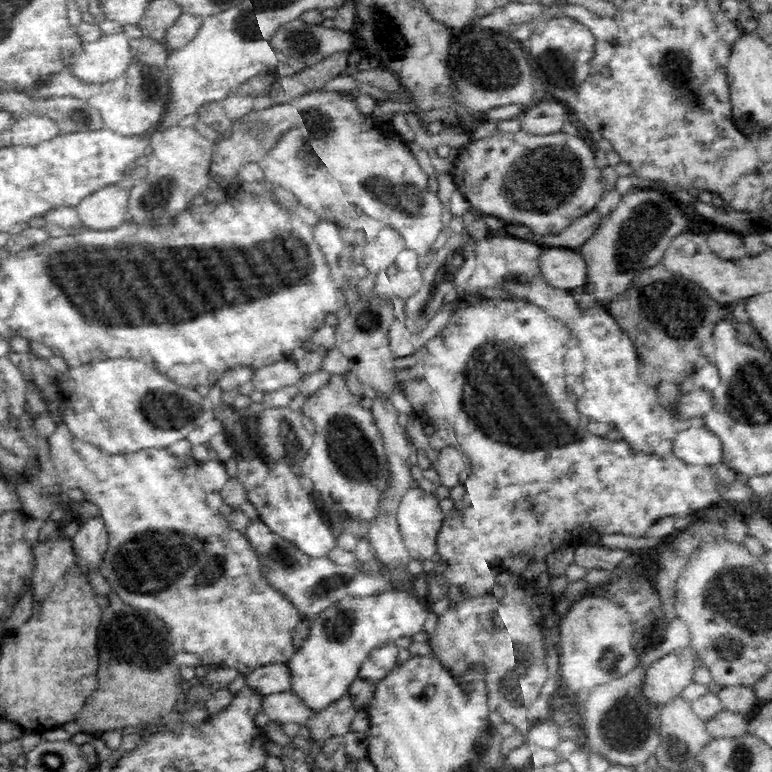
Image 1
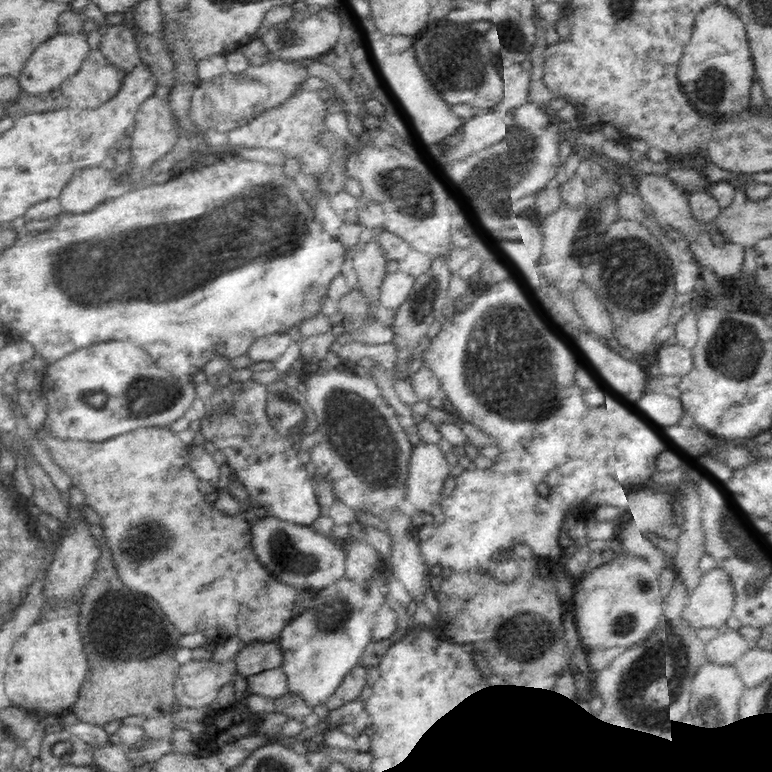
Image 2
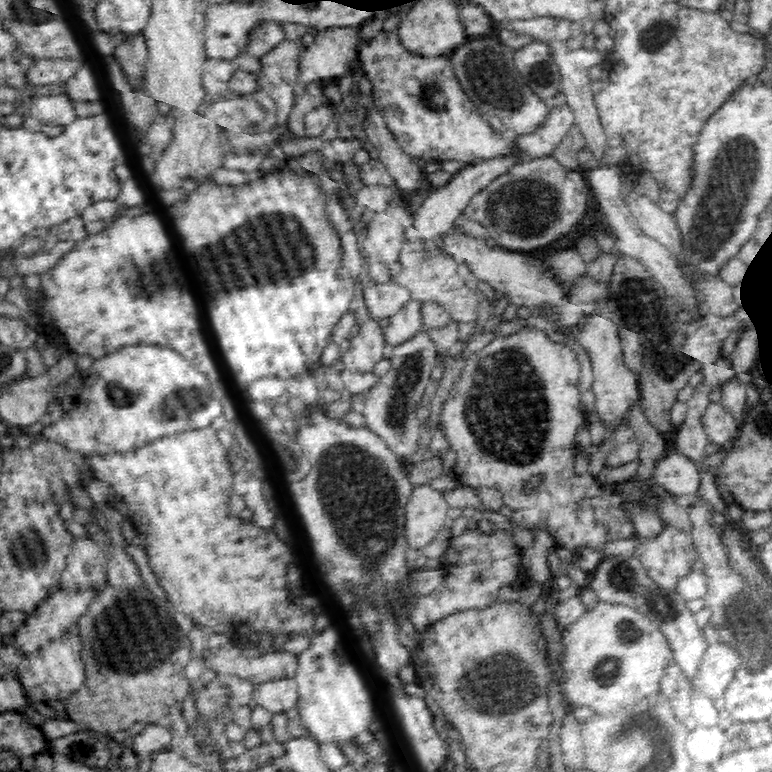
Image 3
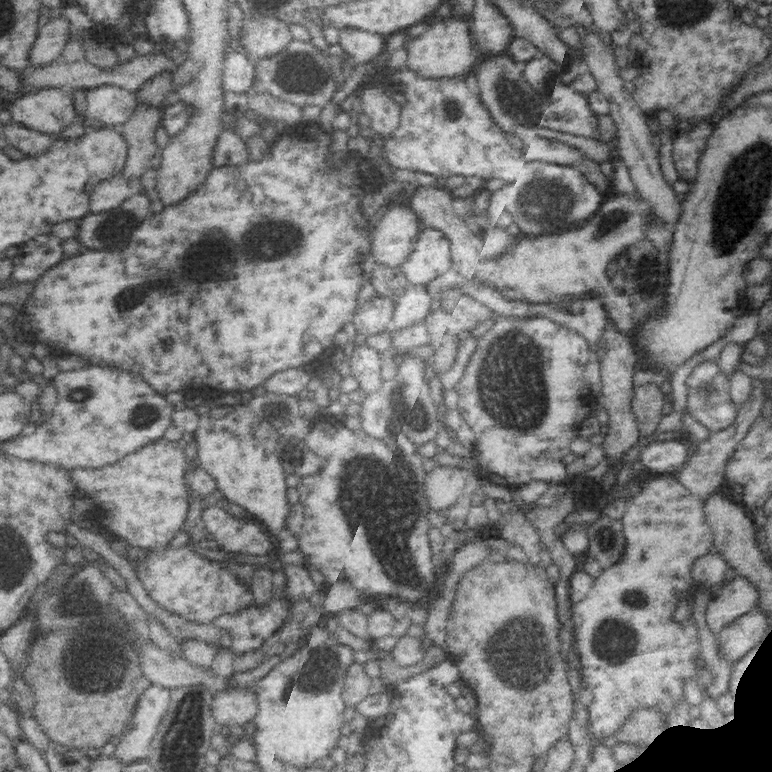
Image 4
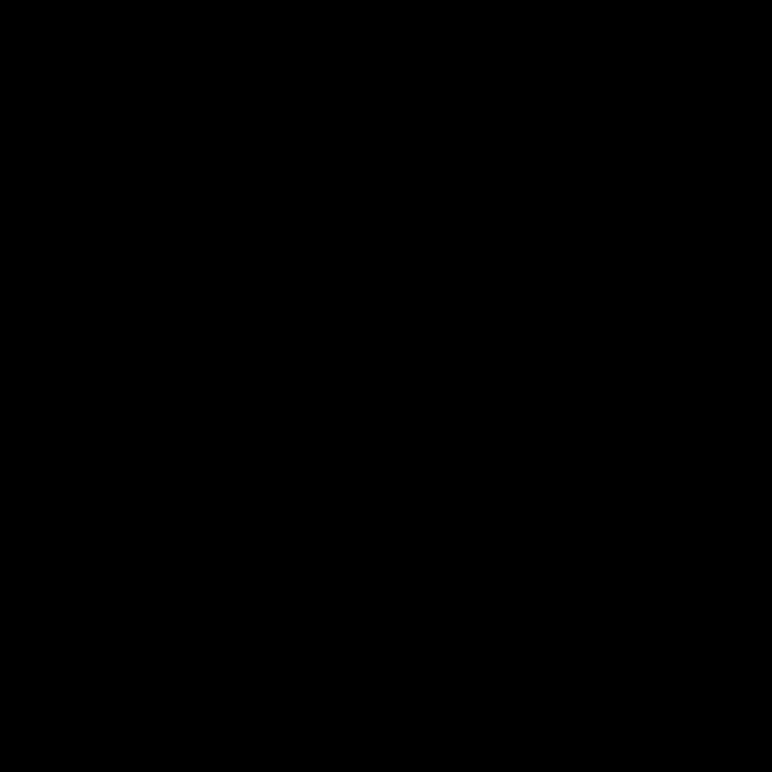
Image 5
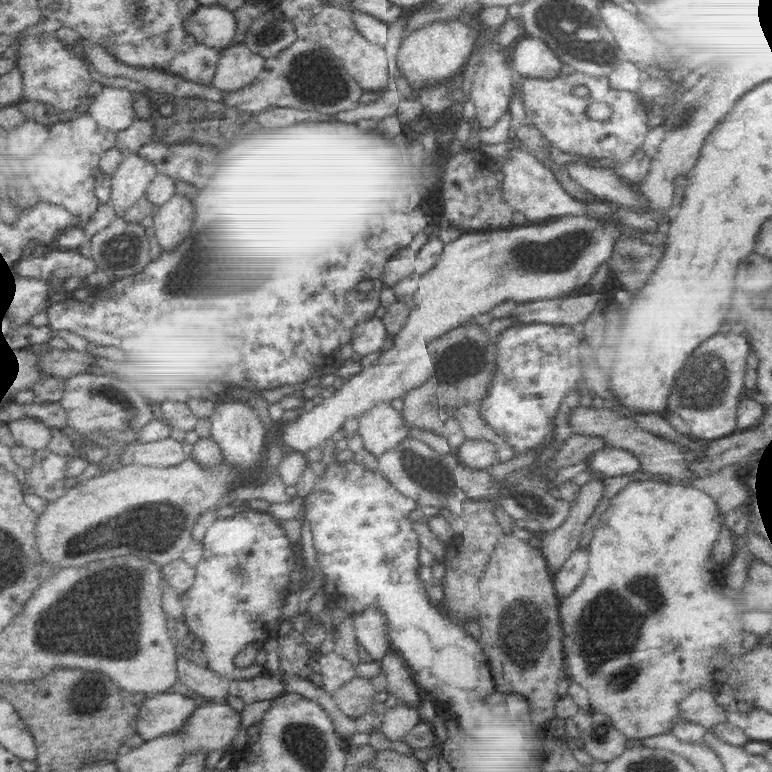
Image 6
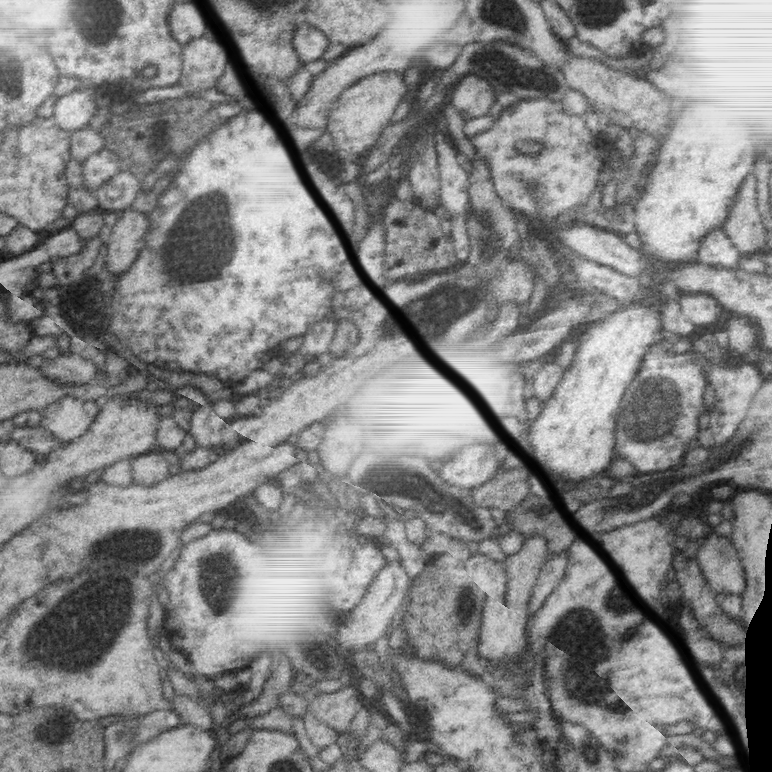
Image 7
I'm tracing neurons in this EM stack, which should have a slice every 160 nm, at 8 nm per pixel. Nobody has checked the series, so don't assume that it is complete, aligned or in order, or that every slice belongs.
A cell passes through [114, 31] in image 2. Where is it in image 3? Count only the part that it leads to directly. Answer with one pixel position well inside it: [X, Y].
[141, 106]

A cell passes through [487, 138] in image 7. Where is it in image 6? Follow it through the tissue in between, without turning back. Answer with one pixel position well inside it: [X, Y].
[550, 106]

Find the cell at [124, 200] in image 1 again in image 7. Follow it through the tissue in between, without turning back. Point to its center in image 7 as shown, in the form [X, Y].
[97, 170]

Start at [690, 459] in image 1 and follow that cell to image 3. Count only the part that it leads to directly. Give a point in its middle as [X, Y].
[679, 475]

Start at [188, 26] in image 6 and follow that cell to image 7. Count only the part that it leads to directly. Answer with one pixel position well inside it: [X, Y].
[187, 20]

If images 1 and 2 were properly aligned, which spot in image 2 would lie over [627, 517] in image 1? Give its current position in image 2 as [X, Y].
[637, 459]

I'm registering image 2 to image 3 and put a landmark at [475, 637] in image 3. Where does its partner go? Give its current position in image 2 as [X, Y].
[498, 588]

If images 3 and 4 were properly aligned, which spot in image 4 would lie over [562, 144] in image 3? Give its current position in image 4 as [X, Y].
[584, 136]

